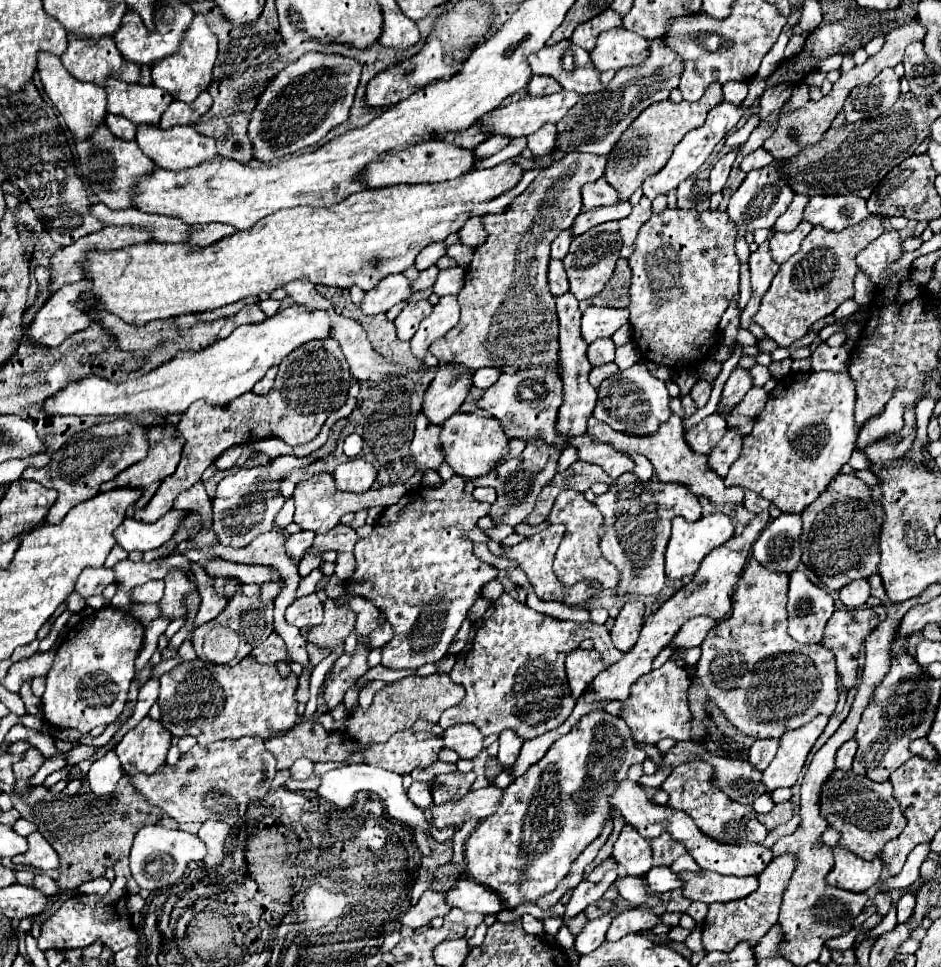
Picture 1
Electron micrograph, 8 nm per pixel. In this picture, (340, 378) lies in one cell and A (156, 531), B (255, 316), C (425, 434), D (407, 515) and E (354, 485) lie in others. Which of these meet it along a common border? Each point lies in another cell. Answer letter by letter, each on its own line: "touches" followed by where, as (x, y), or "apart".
A: touches (153, 521)
B: apart
C: apart
D: apart
E: apart

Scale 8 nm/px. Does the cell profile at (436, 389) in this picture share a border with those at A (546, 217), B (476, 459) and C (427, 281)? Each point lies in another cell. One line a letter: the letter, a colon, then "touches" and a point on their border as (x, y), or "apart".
A: touches (465, 367)
B: touches (449, 417)
C: apart

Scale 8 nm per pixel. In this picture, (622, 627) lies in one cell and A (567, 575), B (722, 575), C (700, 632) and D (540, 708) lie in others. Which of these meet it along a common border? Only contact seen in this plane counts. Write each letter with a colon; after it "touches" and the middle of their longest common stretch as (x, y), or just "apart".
A: apart
B: touches (637, 638)
C: apart
D: touches (613, 643)

